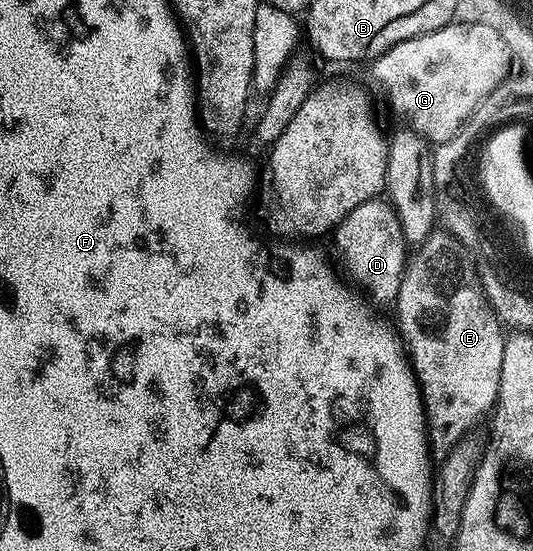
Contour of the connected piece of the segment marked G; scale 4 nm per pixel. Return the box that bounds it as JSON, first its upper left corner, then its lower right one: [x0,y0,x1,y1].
[369,22,513,145]

